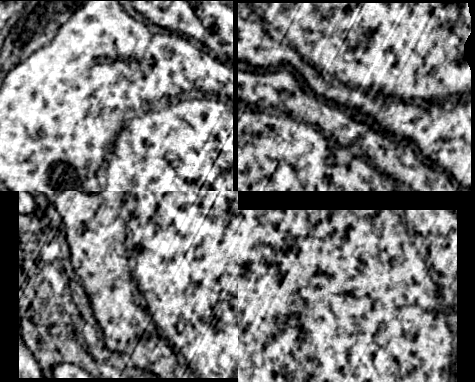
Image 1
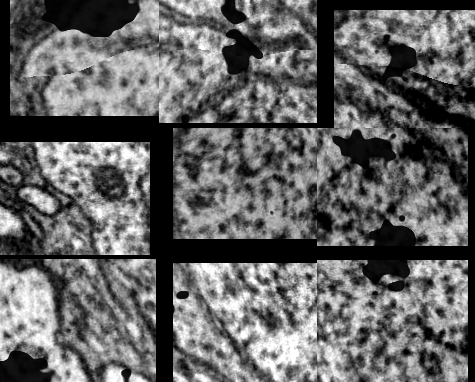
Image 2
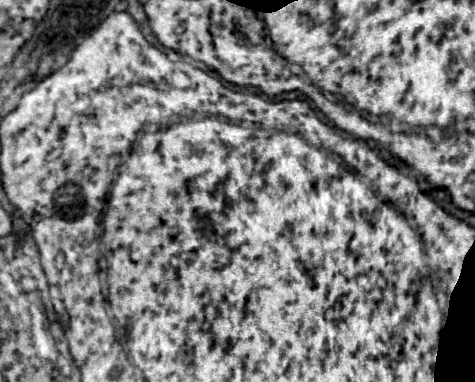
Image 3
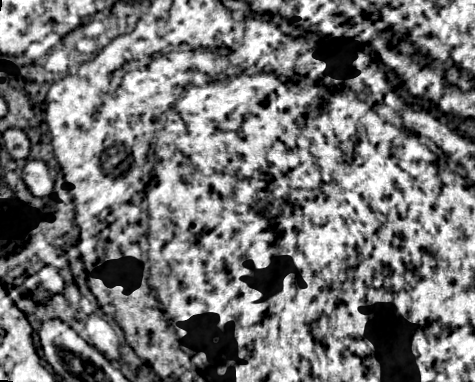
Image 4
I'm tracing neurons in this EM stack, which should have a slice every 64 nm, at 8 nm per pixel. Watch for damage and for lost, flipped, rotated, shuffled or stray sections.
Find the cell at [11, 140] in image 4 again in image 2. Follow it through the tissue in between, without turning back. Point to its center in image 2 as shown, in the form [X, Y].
[9, 174]

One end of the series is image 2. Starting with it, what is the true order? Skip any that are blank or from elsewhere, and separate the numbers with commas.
2, 1, 3, 4

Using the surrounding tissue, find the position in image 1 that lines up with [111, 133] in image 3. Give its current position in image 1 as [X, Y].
[94, 112]

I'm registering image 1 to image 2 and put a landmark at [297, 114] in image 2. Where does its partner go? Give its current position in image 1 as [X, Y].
[242, 149]

